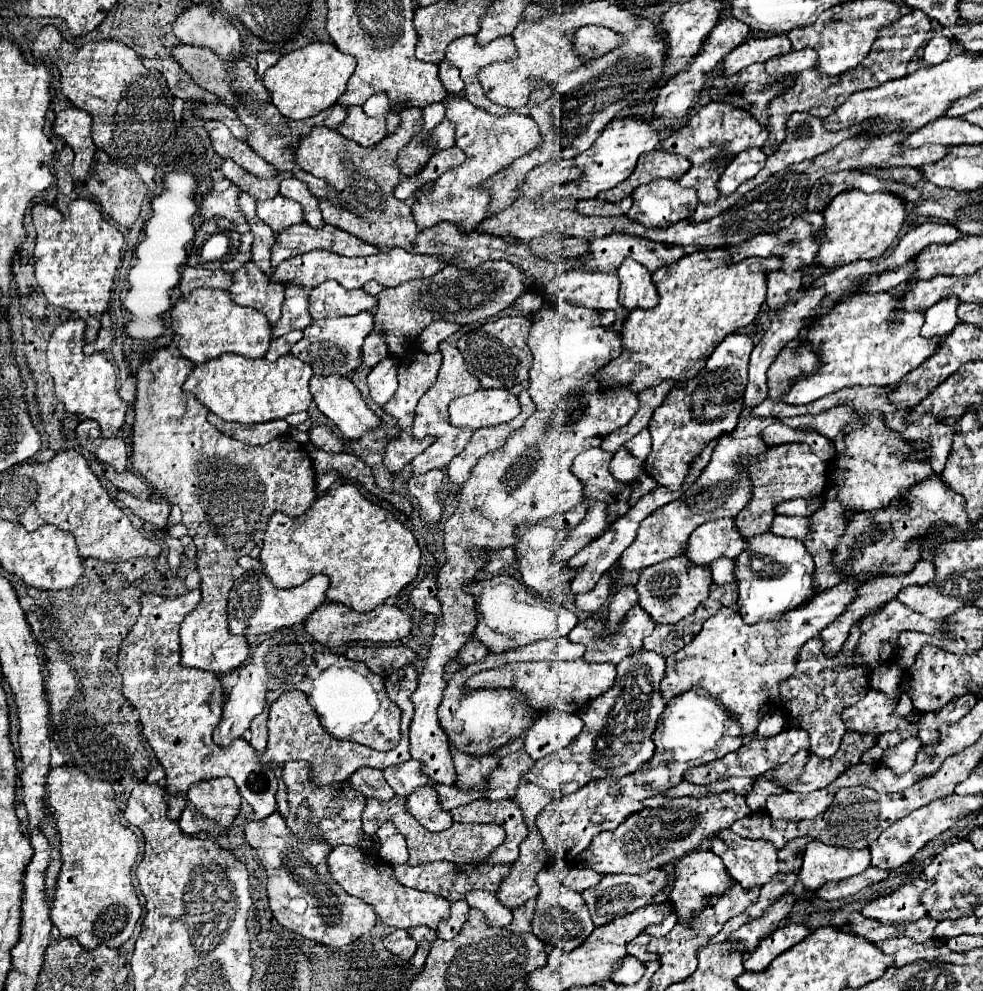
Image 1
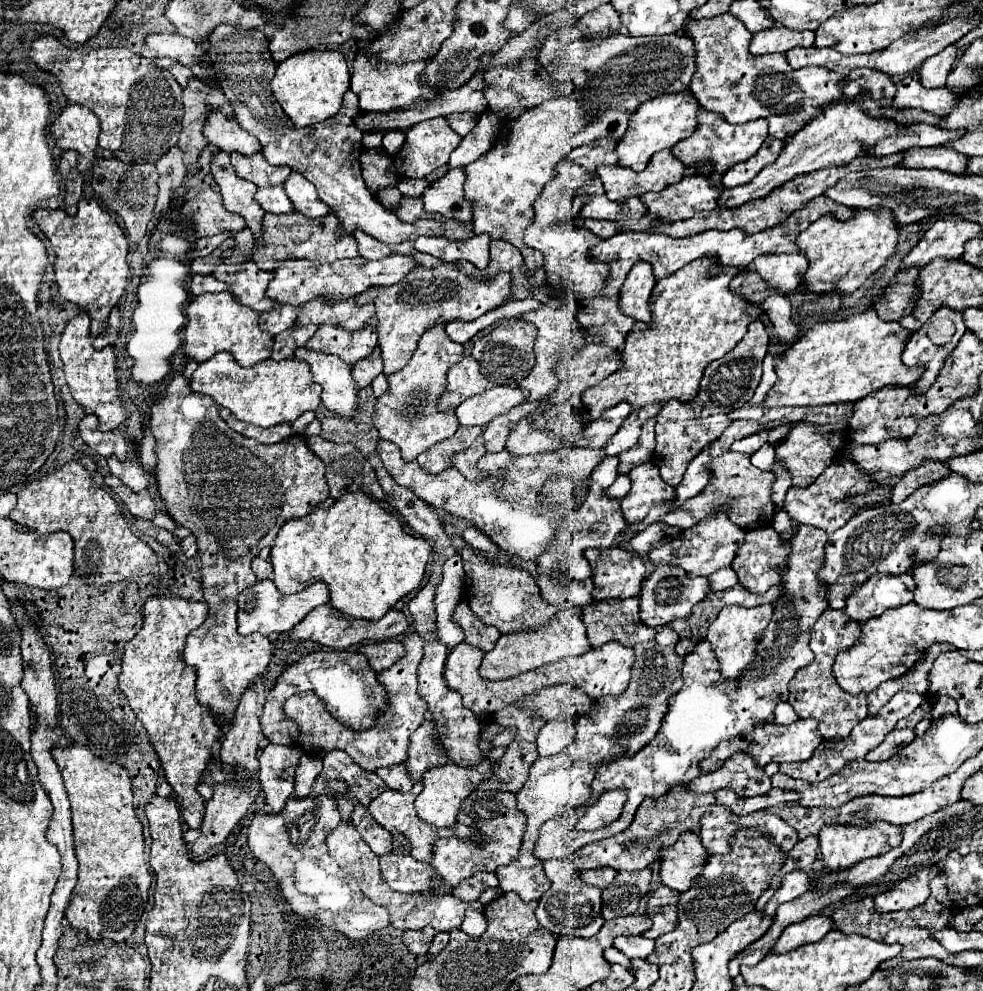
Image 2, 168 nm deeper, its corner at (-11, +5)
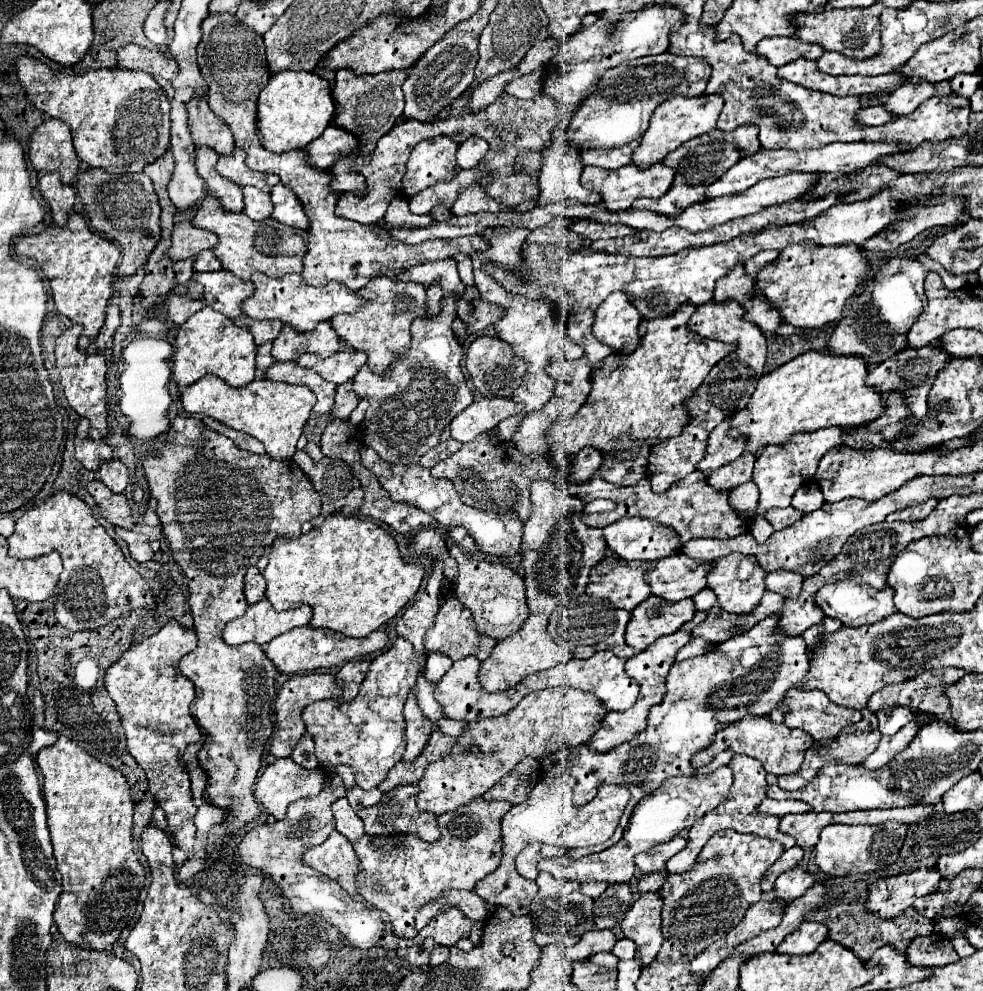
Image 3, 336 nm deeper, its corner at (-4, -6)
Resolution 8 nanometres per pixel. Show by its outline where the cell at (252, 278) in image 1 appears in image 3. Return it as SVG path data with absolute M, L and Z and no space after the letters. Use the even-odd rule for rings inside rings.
M228 270L218 272L194 272L192 280L204 286L206 304L212 306L216 312L222 312L228 318L244 316L242 300L252 296L256 290L252 282L240 280L232 276Z

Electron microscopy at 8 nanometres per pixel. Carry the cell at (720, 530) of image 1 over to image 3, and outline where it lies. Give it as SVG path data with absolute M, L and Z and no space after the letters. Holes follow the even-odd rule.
M678 552L656 560L652 570L646 570L644 580L648 580L652 594L662 596L668 602L678 602L692 598L706 586L708 568L712 568L712 564L714 562L704 562Z

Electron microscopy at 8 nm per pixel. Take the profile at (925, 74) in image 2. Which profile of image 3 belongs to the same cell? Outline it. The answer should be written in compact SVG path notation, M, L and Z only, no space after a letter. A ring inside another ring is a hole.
M920 82L920 84L902 84L898 90L894 90L888 100L886 100L886 108L896 114L896 116L906 116L910 112L914 112L924 100L932 98L936 94L936 84L932 82Z

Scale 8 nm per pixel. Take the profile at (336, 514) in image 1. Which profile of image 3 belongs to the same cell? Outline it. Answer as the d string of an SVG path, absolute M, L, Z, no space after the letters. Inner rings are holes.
M338 512L328 516L322 526L312 528L296 540L278 536L270 546L270 562L262 576L266 580L266 598L274 610L290 610L300 604L310 604L314 610L310 624L314 628L328 628L342 632L344 636L362 638L392 620L416 596L424 578L424 566L402 560L396 540L376 522Z

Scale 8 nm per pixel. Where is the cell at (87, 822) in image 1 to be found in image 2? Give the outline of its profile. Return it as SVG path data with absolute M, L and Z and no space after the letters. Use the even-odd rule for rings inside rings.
M73 743L67 747L57 745L53 751L53 759L61 771L69 801L71 801L71 821L73 821L73 839L75 839L75 855L79 861L79 879L71 893L69 905L65 909L65 917L71 927L87 931L91 939L113 939L115 943L123 943L133 935L145 905L147 891L151 885L151 867L145 859L143 845L143 827L133 811L133 793L131 779L125 767L117 763L103 761L95 757L85 745Z

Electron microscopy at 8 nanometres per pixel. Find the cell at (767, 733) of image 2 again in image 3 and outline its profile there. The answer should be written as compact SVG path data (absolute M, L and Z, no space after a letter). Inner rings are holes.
M744 716L736 724L728 724L724 730L720 730L716 734L716 740L706 750L698 752L692 758L692 766L702 768L702 766L710 764L718 752L730 750L730 752L738 752L738 754L756 758L768 774L774 774L774 776L792 774L792 772L798 772L798 768L804 760L804 752L812 746L812 742L814 742L812 736L800 728L788 728L786 724L774 724L768 718L760 718L760 716Z

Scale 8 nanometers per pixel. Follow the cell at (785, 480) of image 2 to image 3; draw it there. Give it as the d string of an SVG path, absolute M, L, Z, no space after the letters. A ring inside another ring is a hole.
M820 428L820 432L798 432L796 436L792 436L792 440L788 440L788 444L784 444L784 448L776 448L776 444L764 448L764 452L760 452L760 456L756 458L752 476L760 490L756 514L764 516L764 512L768 512L770 508L786 508L792 502L794 492L800 486L812 482L820 458L828 450L842 446L840 436L842 436L840 428Z

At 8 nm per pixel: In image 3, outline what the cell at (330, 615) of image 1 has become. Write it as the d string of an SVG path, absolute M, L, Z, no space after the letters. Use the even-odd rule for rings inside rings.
M300 626L290 632L280 634L266 646L266 656L274 662L274 666L284 674L298 674L298 672L310 672L316 668L332 668L342 666L344 662L352 658L362 658L370 652L382 650L388 644L388 634L384 630L376 630L364 638L348 638L340 632L324 630L324 628L312 628L312 626Z

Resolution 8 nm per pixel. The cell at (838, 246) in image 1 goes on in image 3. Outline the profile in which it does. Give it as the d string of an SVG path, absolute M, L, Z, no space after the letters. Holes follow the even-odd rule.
M790 244L780 252L774 264L768 264L768 268L760 270L756 276L756 290L782 310L784 322L790 322L798 328L820 328L840 318L844 302L866 280L868 270L870 262L860 246Z

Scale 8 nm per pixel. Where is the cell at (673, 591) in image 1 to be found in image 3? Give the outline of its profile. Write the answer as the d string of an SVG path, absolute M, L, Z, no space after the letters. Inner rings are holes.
M648 596L644 604L632 610L632 618L626 626L626 644L636 652L648 648L656 638L676 632L682 624L692 620L696 608L692 598L668 604L658 596Z

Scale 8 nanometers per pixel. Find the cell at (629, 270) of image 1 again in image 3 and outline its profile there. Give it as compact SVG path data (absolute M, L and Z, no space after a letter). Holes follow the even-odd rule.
M614 292L596 310L592 334L616 352L632 352L632 348L640 344L638 324L640 312L636 312L624 292Z

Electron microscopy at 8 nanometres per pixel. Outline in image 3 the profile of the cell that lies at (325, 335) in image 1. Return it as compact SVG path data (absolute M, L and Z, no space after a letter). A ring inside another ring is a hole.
M342 350L342 352L336 352L330 358L320 358L320 356L308 352L308 354L302 354L296 360L296 364L316 370L322 378L326 378L334 384L342 384L342 382L354 378L356 372L366 364L366 360L368 360L366 352Z

